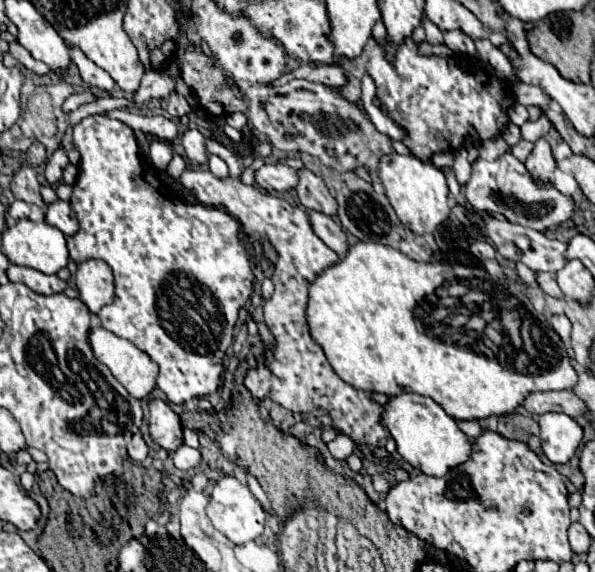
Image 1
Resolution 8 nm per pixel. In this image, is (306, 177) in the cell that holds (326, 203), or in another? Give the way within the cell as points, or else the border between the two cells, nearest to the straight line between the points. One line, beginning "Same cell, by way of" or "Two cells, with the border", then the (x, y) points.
Same cell, by way of (312, 189)

